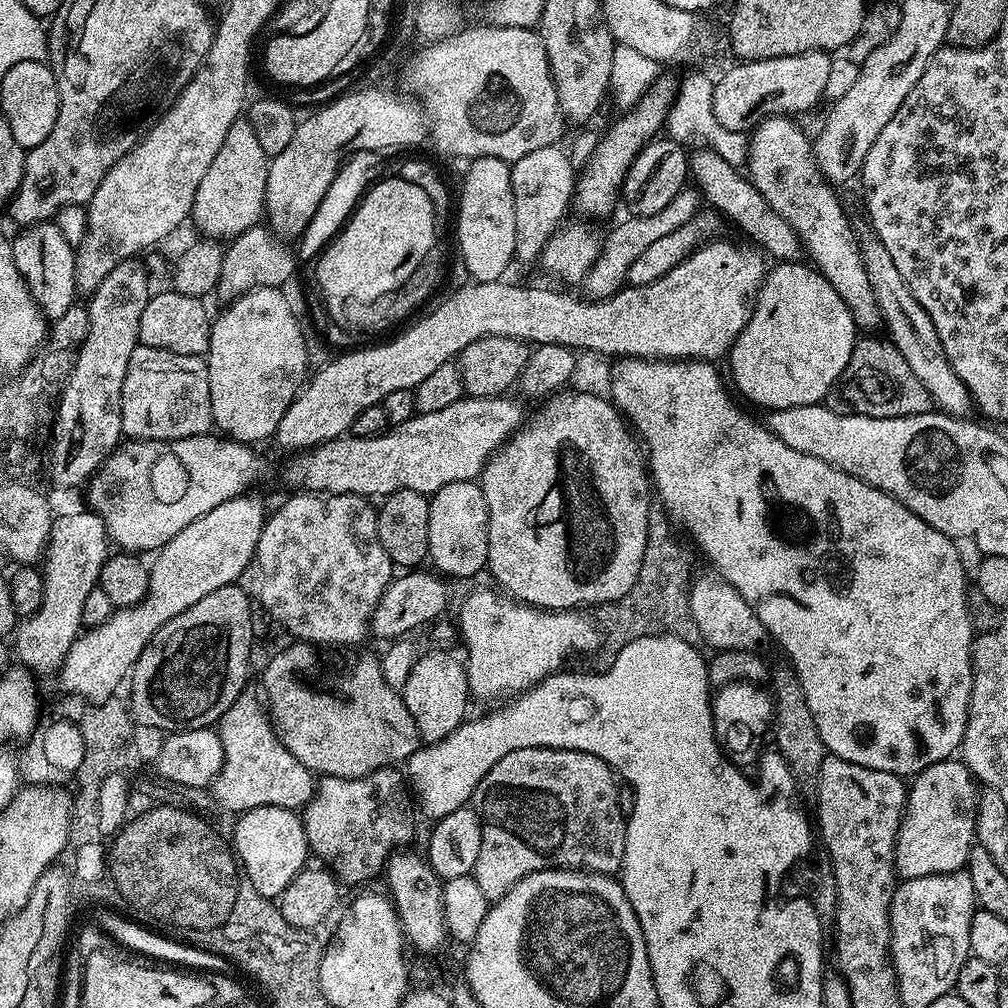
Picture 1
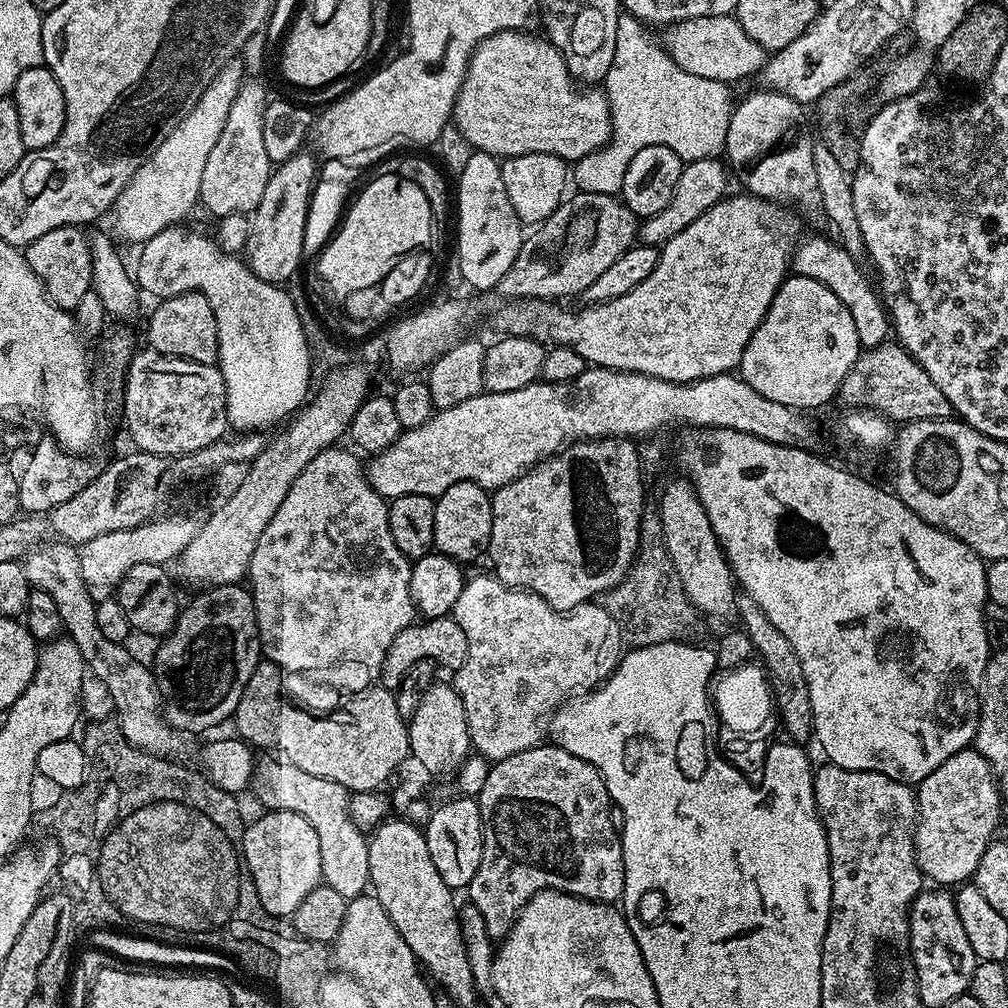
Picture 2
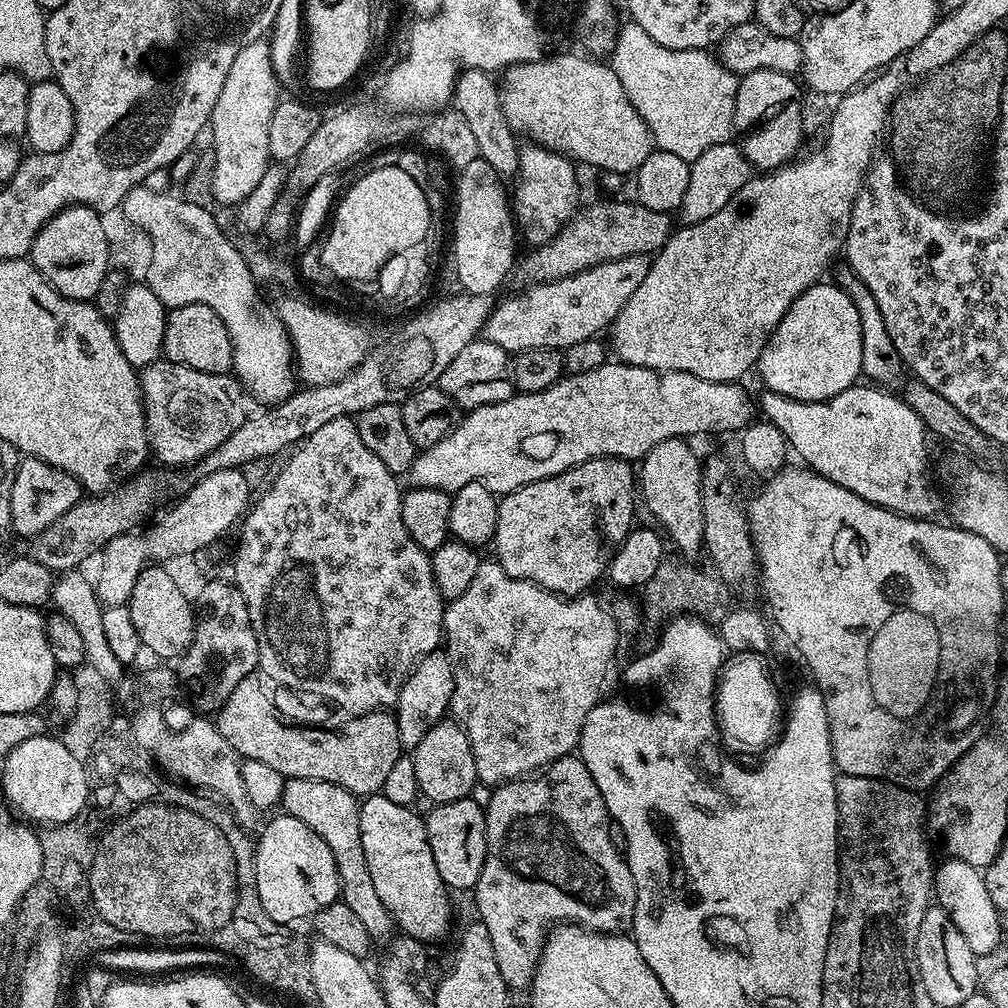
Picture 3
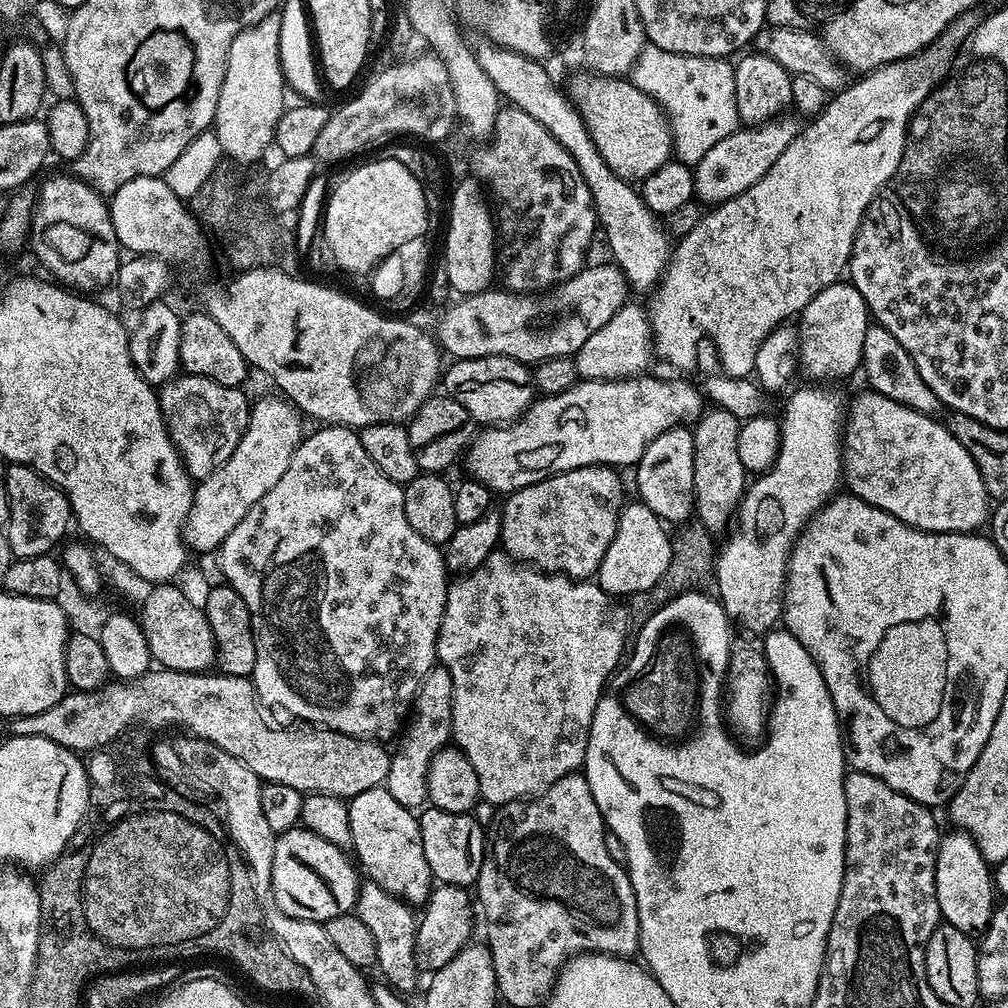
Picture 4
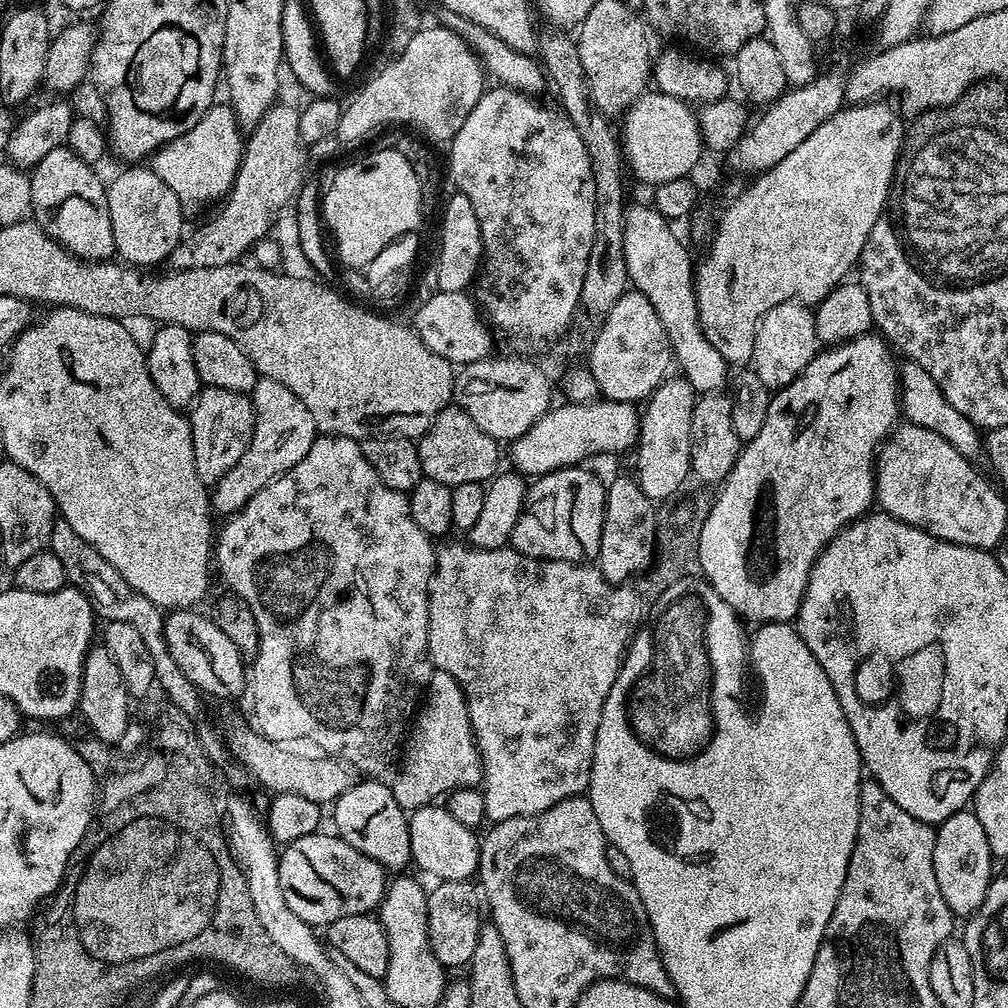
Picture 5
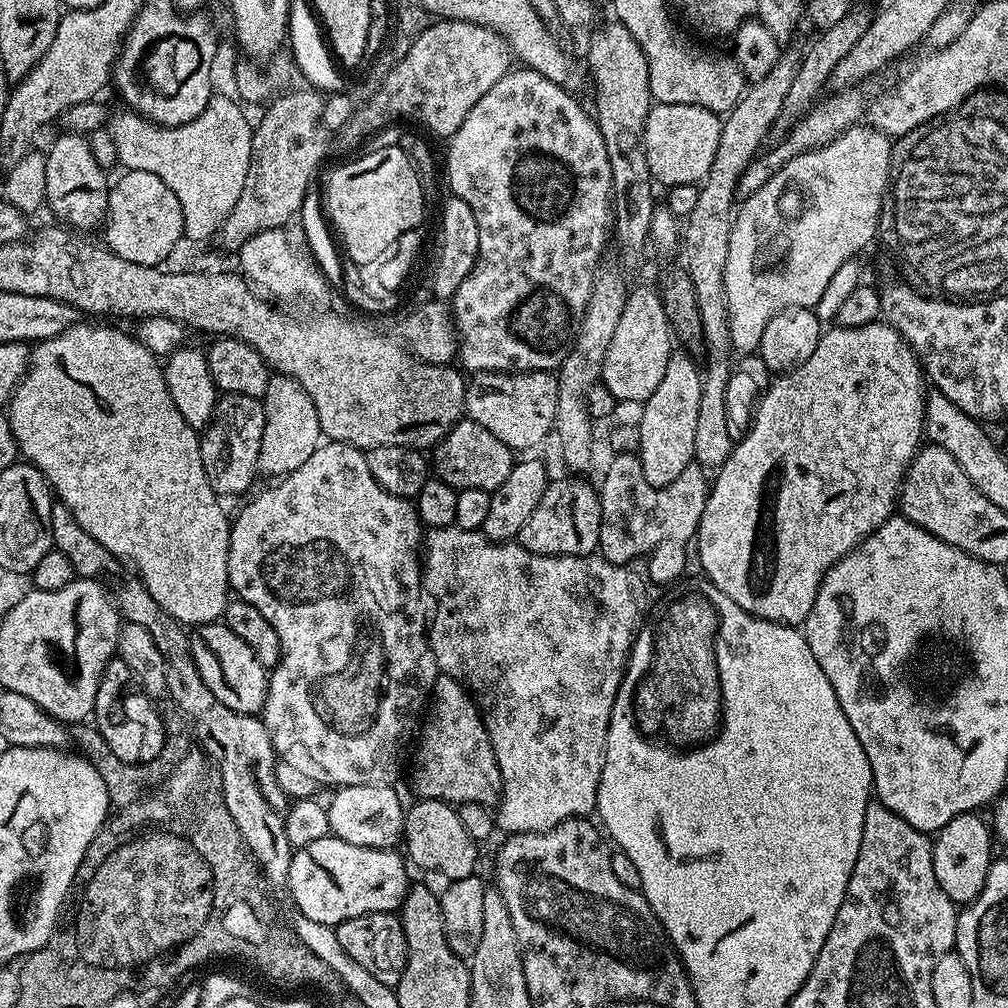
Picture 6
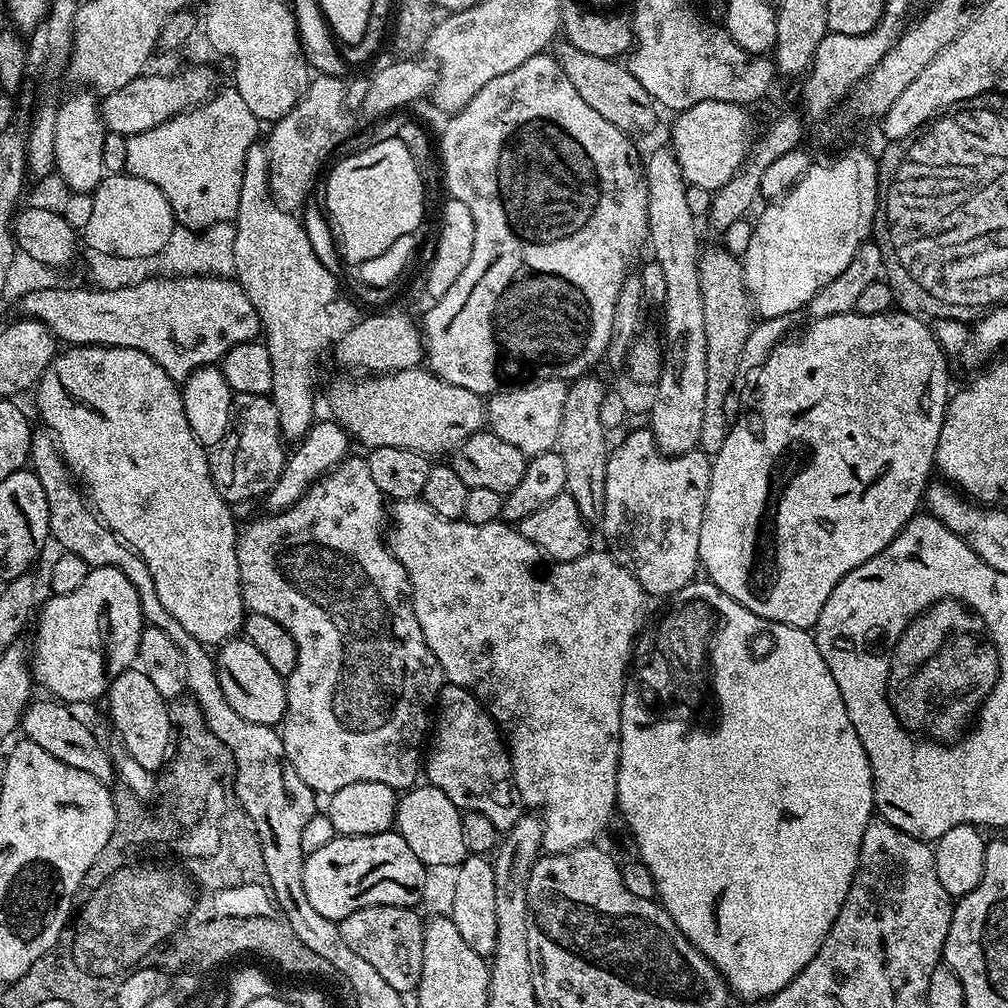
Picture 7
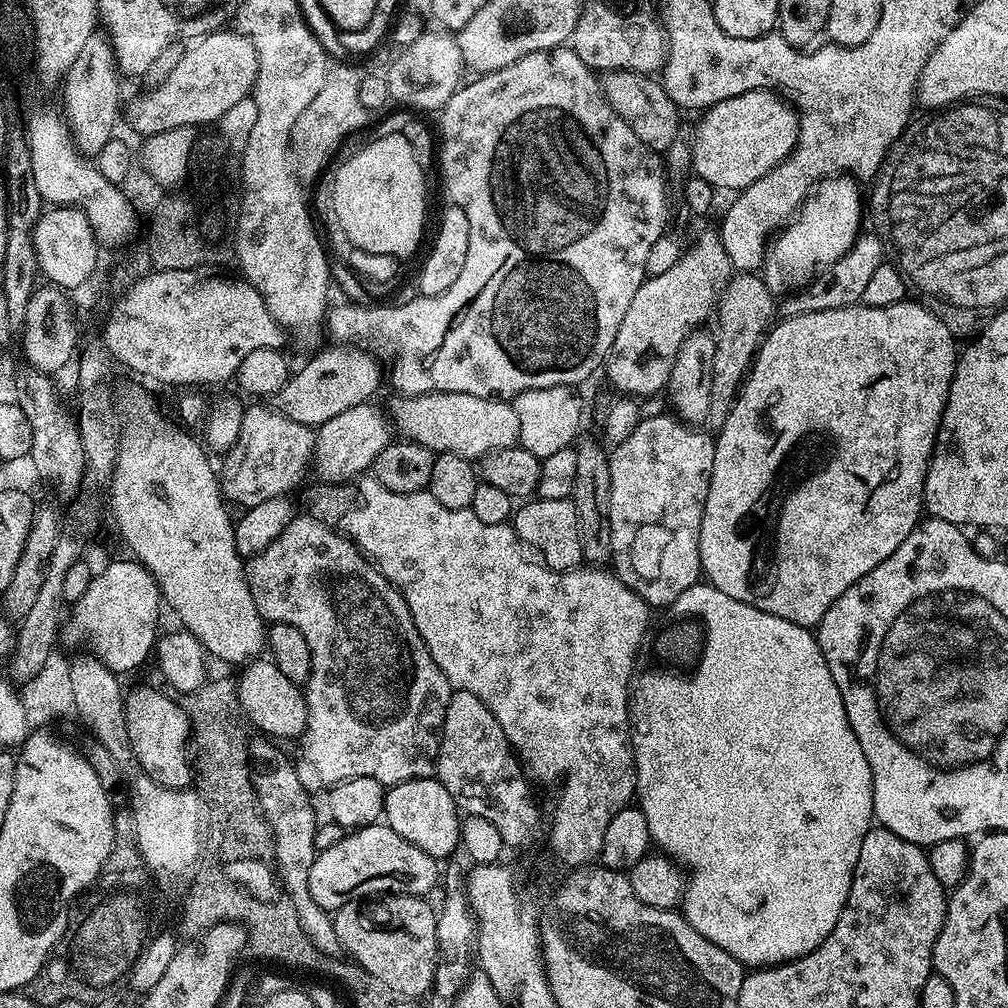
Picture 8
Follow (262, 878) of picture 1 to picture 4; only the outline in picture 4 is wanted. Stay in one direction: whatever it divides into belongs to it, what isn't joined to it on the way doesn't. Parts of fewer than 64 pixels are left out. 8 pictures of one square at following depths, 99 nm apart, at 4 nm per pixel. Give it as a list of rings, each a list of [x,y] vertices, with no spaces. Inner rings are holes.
[[[303,826],[277,835],[272,867],[272,899],[275,907],[281,908],[290,918],[323,922],[347,916],[356,907],[361,883],[362,876],[353,857],[345,849],[326,842],[326,838]]]

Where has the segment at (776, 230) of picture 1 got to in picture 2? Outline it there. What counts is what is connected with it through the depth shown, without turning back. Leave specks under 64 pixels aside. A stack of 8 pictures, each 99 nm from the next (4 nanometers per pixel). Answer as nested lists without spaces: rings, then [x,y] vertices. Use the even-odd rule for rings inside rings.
[[[804,236],[795,241],[792,249],[792,258],[790,268],[795,275],[805,276],[806,278],[814,278],[814,282],[822,282],[822,286],[826,286],[826,290],[830,290],[838,297],[838,302],[842,302],[850,310],[850,318],[854,322],[854,331],[858,334],[858,342],[861,349],[873,348],[879,344],[885,343],[890,336],[890,317],[888,309],[884,307],[884,301],[881,293],[877,291],[868,281],[864,274],[861,261],[855,260],[850,254],[846,254],[846,250],[835,239],[827,240],[824,236]]]

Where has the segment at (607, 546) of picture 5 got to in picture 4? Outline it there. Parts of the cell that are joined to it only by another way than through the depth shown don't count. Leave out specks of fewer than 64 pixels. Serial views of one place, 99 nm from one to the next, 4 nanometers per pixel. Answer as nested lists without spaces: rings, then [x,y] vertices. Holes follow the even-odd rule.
[[[643,502],[625,503],[620,510],[614,538],[602,558],[594,577],[601,590],[616,598],[631,598],[636,593],[650,590],[666,573],[671,560],[671,539],[665,521],[650,510]]]

